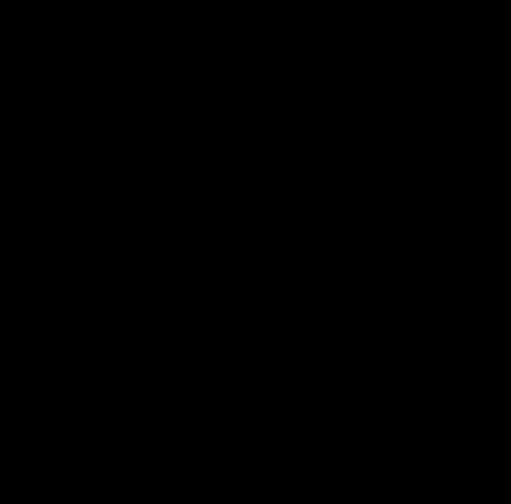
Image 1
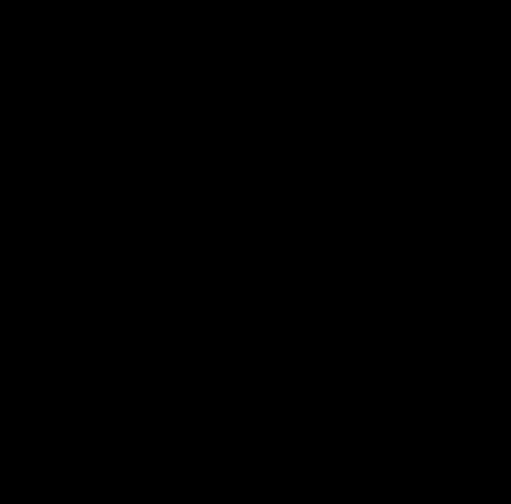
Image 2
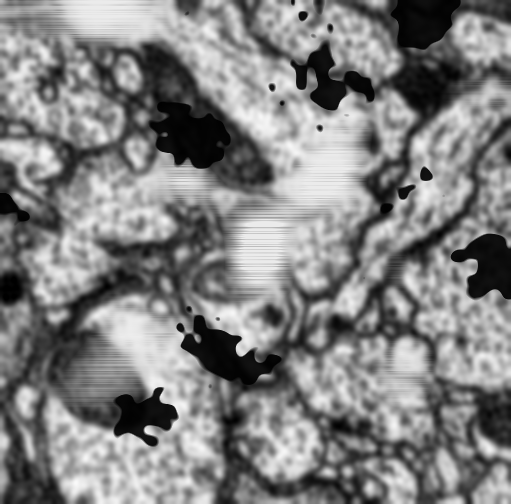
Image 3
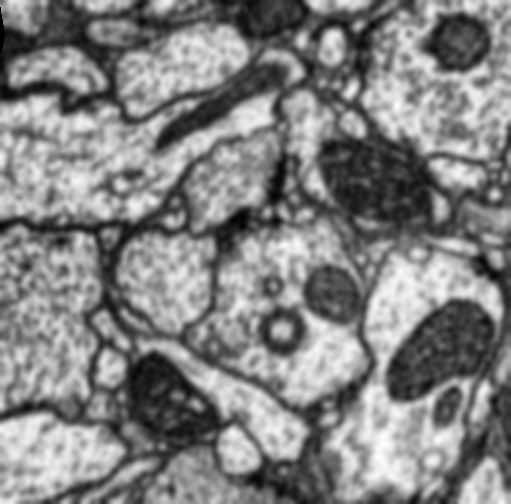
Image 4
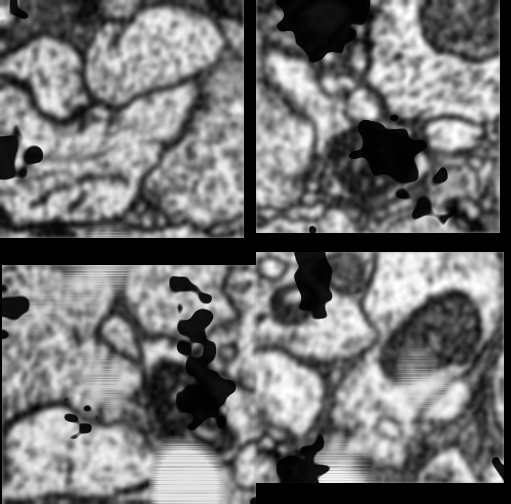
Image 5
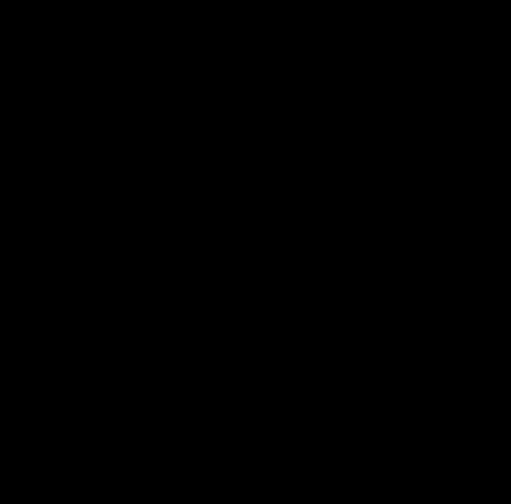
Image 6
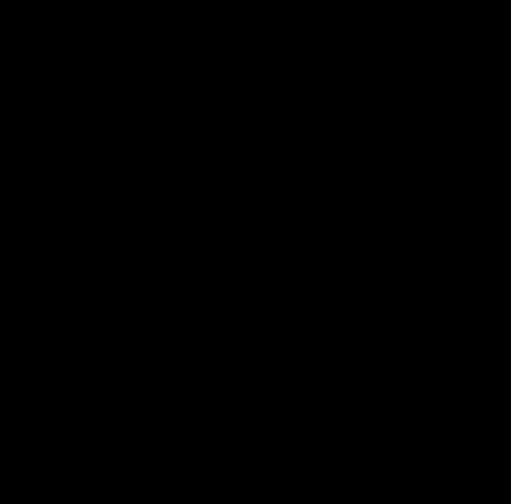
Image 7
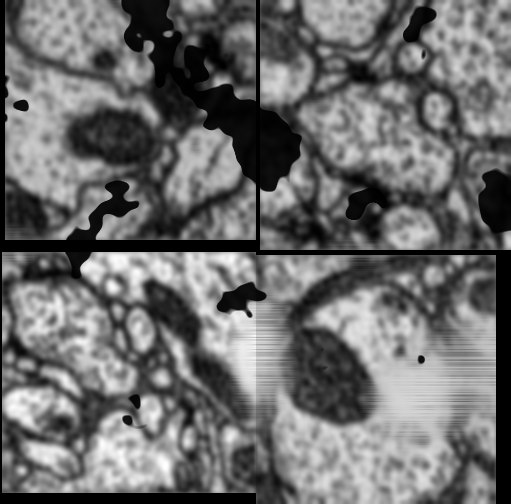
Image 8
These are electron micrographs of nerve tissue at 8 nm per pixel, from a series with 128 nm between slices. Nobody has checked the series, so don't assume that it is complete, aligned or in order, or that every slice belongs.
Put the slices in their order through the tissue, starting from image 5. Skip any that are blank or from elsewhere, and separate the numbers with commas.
5, 4, 3, 8

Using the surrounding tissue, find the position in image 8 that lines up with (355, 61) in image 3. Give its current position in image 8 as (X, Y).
(118, 61)

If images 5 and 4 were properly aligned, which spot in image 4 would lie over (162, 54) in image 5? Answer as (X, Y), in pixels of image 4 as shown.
(195, 73)

